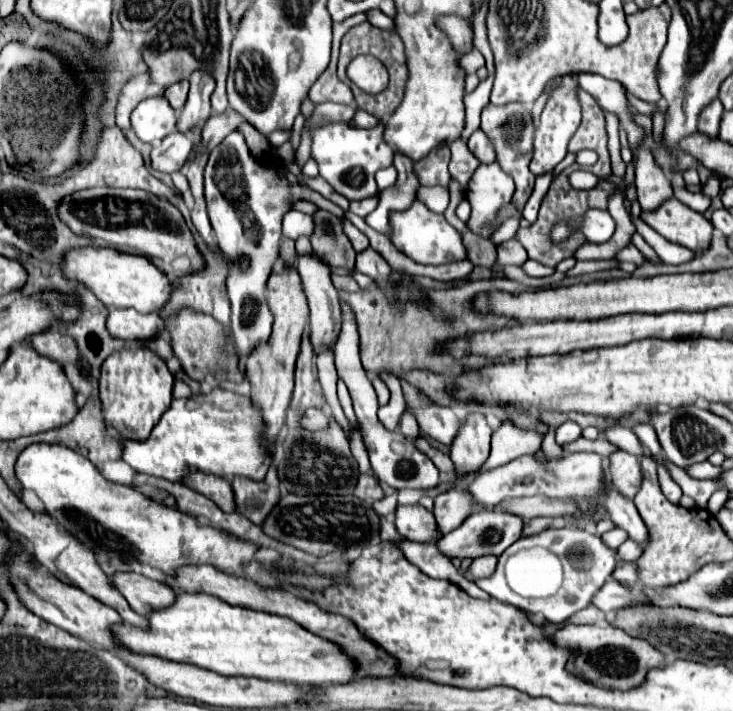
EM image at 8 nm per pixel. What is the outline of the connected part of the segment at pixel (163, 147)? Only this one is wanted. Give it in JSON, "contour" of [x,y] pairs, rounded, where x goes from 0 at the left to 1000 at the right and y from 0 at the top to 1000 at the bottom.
{"contour":[[[237,184],[207,210],[207,235],[224,243],[246,241],[256,226],[259,215],[262,215],[259,193],[246,184]]]}

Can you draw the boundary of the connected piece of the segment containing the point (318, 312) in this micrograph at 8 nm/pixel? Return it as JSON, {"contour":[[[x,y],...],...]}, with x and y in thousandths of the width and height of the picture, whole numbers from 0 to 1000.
{"contour":[[[415,359],[407,364],[407,384],[423,429],[423,477],[428,496],[453,488],[458,466],[464,466],[461,409],[450,395],[450,378],[434,364]]]}

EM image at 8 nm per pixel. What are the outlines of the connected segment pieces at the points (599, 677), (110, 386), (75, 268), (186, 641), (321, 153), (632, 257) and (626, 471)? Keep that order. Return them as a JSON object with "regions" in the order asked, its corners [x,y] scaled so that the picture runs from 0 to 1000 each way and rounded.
{"regions":[[[[769,879],[753,893],[764,910],[783,910],[789,924],[775,932],[775,944],[824,969],[862,969],[873,963],[889,938],[906,938],[906,924],[879,899],[865,899],[835,879]]],[[[188,488],[153,496],[139,511],[136,527],[136,564],[145,601],[153,601],[164,620],[196,620],[235,567],[235,541],[237,527],[229,522],[226,508],[205,491]]],[[[115,347],[115,350],[98,350],[87,359],[85,378],[93,392],[104,392],[115,398],[120,406],[131,412],[131,418],[145,432],[164,432],[164,435],[186,435],[191,440],[207,440],[221,435],[237,409],[235,392],[216,381],[216,376],[191,359],[175,359],[156,350],[131,350],[131,347]]],[[[284,834],[246,837],[237,851],[221,859],[207,859],[202,873],[202,885],[166,876],[156,879],[153,890],[183,918],[262,932],[300,949],[404,961],[407,966],[456,963],[483,955],[486,932],[480,932],[458,904],[417,887],[393,868],[314,851]]],[[[447,173],[426,184],[426,221],[434,226],[437,246],[475,283],[491,283],[516,271],[510,246],[516,238],[532,235],[538,224],[535,207],[524,201],[524,173],[508,181],[477,179],[475,173]]],[[[857,345],[851,353],[846,353],[846,356],[840,356],[840,361],[838,361],[843,370],[849,370],[849,367],[862,367],[862,370],[868,370],[868,373],[876,373],[876,367],[879,367],[879,359],[865,347],[865,345]]],[[[840,634],[832,640],[832,674],[840,691],[846,696],[865,702],[868,691],[873,688],[873,648],[870,643],[854,637],[854,634]]]]}

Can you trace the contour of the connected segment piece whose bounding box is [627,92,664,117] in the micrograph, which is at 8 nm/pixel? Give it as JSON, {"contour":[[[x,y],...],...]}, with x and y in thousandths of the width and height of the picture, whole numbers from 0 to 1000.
{"contour":[[[855,129],[857,142],[861,150],[865,150],[870,159],[876,159],[876,162],[884,162],[884,165],[889,165],[895,156],[900,156],[900,159],[906,159],[906,150],[903,148],[887,148],[887,145],[879,145],[879,142],[873,142],[873,139],[868,139],[864,134]]]}

